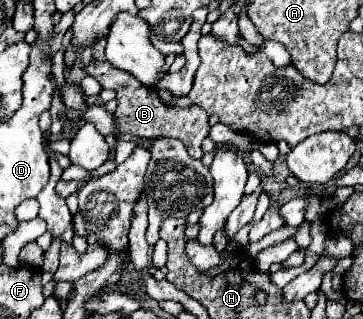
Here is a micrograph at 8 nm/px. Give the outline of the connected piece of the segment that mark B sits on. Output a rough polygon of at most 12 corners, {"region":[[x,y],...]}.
{"region":[[105,41],[81,49],[83,69],[117,91],[119,133],[179,139],[193,159],[209,135],[195,105],[167,107],[157,89],[105,59]]}

